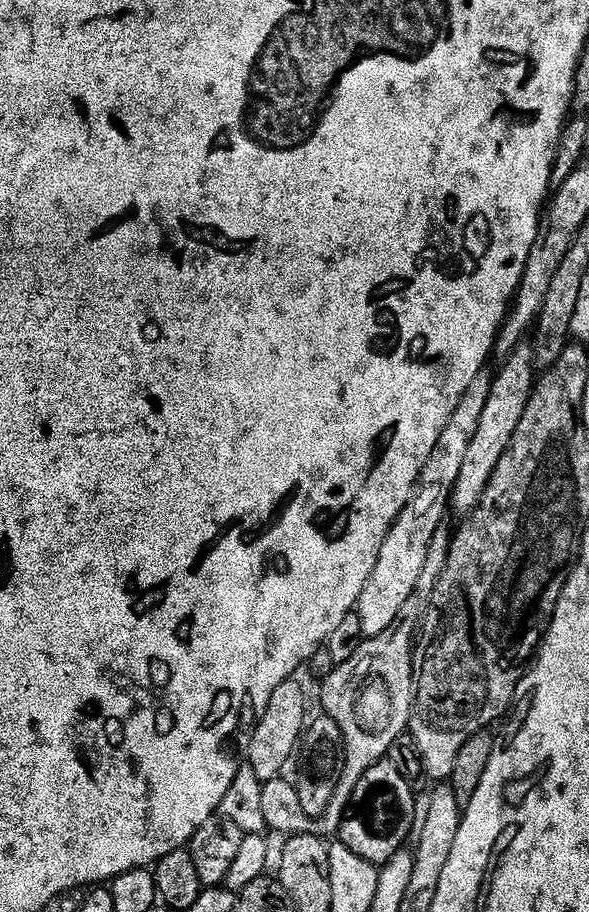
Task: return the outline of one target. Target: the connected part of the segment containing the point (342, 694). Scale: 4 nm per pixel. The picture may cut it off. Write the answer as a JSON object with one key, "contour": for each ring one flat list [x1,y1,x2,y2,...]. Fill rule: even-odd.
{"contour":[[378,634,365,639,358,646,354,658,345,664,335,665,332,673,324,680,320,688,320,704,323,715,334,716,340,722,339,732,344,739,340,781,336,783,334,798,330,806,318,820,312,820,298,802,295,785,285,777,279,776,263,783,262,814,265,825,271,830,282,832,284,836,298,833,312,833,315,836,332,838,340,831,340,823,348,811,348,803,354,794,354,786,379,760,385,759,391,753,394,742,399,736,409,731,408,723,412,717,412,702,414,699,414,639,400,634],[366,692,382,692,388,702,388,712,358,712,360,702]]}

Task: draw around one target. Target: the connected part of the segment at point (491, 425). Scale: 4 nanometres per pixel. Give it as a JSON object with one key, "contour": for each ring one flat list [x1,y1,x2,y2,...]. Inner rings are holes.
{"contour":[[525,342,518,345,513,352,503,361,504,364,492,378,490,386,490,402,486,402,486,411,482,413,482,418,478,421,478,430,474,433,474,442,470,442,470,450,466,458,462,461,462,471,458,473,458,482,452,491,452,503,450,505,453,513,457,512,460,518,468,515,476,509,476,504,480,501,480,496,486,490,486,482,490,482,490,474,494,474,494,469,498,466,502,454,506,454,506,446,510,446,510,438,514,438,514,430,518,430,518,422,522,422,522,414,526,414,526,406,532,397,532,390,536,386,538,379,538,369,536,367,536,357,532,351,531,343]]}

